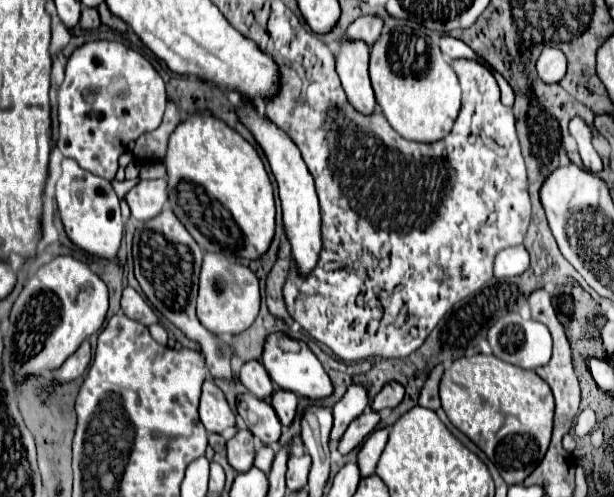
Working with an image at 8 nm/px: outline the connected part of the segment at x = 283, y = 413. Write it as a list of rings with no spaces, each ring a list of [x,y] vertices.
[[[278,388],[272,394],[272,406],[274,406],[274,410],[276,410],[282,426],[290,426],[292,424],[292,420],[296,416],[296,404],[298,404],[296,394],[292,394],[288,390],[280,390]]]

